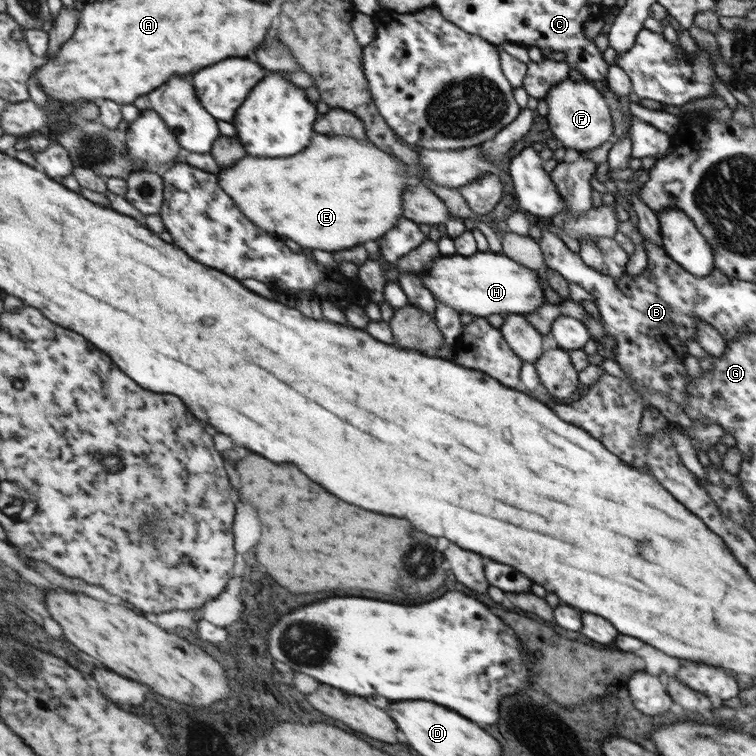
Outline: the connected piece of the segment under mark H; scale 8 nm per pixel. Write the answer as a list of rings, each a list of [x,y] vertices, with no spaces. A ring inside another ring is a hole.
[[[488,250],[471,256],[439,255],[427,269],[411,273],[421,280],[436,302],[443,302],[443,306],[449,306],[459,314],[472,314],[473,318],[485,318],[489,314],[527,314],[546,302],[539,284],[544,274]]]

